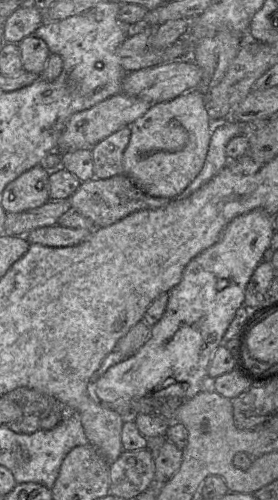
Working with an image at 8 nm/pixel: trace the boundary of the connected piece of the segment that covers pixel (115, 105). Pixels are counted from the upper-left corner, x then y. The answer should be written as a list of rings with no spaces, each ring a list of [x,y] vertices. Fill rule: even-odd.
[[[123,92],[113,95],[93,107],[73,114],[60,135],[57,142],[57,150],[61,152],[92,149],[97,143],[106,139],[111,134],[124,126],[132,123],[143,116],[152,104],[146,100],[124,94]]]

